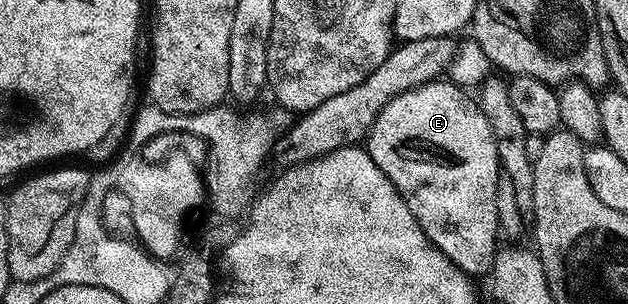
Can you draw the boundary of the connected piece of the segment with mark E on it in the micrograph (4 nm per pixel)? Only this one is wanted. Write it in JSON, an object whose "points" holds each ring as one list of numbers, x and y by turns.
{"points":[[452,80,428,82,419,88,400,94,395,100,389,102,387,108,374,120,373,127,369,129,367,135,367,149,371,160,375,160,375,164,379,164,379,168,383,168,387,180,391,180,391,184,395,184,399,196,403,196,403,200,407,204,407,208,411,208,411,216,415,216,419,228,423,228,423,232,429,238,429,243,435,248,439,248,439,252,443,252,443,256,447,256,447,260,454,262,462,274,476,276,476,274,488,275,492,271,493,259,496,258,499,249,495,196,497,195,497,185,503,175,499,156,495,152,495,136,491,132,491,124,487,124,487,116,481,111,478,99,474,95,472,98,469,94,472,93,466,92]]}

